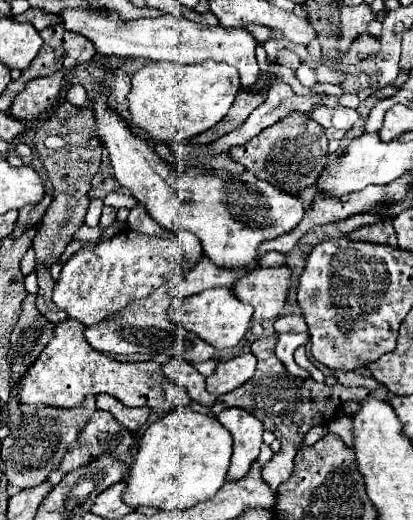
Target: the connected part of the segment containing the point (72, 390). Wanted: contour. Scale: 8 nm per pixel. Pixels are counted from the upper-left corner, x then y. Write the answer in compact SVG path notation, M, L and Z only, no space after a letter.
M66 319L54 329L54 339L44 347L32 367L20 377L16 399L24 405L54 405L76 407L88 393L108 393L122 401L126 407L150 407L160 411L172 411L180 387L172 383L162 367L154 361L120 363L104 353L96 353L84 339L84 325L76 319Z

